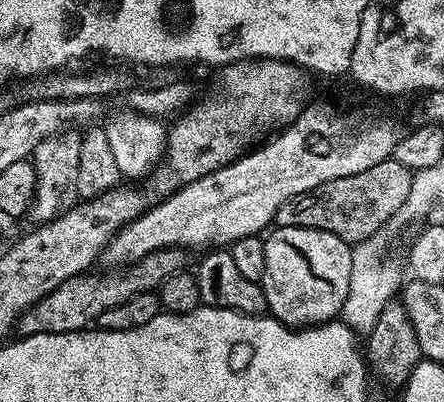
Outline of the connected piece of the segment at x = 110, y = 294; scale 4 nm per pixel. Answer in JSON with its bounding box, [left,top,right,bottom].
[16,249,183,336]

